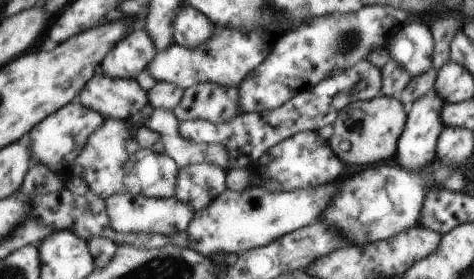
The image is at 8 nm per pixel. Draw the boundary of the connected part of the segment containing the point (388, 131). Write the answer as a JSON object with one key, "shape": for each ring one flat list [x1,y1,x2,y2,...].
{"shape":[[382,96,367,102,351,104,341,113,329,129,328,145,332,153,348,169,357,169,363,165,373,165,381,161,392,162,396,153,398,141,404,132,405,107,399,99]]}

